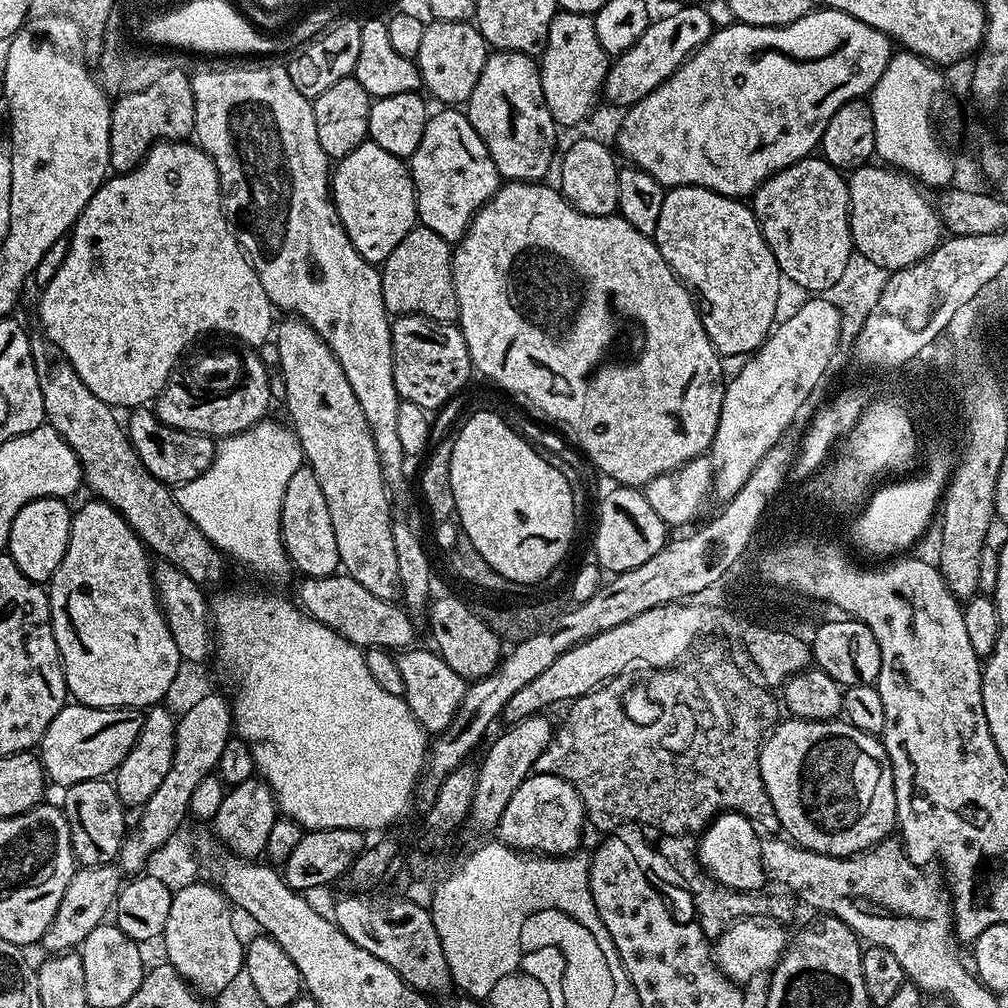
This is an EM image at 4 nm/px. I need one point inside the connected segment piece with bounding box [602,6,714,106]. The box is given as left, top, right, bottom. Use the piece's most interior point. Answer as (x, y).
(666, 45)

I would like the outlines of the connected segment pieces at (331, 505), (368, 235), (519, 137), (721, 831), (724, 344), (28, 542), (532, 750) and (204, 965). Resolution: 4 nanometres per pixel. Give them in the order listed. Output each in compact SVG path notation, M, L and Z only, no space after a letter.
M284 318L281 324L279 321L274 328L274 343L276 346L278 369L280 368L281 374L284 375L284 400L288 403L289 416L287 419L290 421L297 438L300 439L300 448L304 451L307 467L314 470L314 475L318 477L318 483L322 485L322 494L326 498L326 507L330 509L330 523L334 526L334 539L338 542L338 558L340 559L343 571L353 576L359 585L364 586L366 590L370 590L371 594L374 594L375 597L391 602L395 601L401 595L401 590L400 579L398 578L398 557L394 554L394 534L392 533L394 513L392 513L392 504L388 501L390 488L384 482L384 475L380 469L380 459L374 446L372 431L366 422L366 414L362 414L362 406L358 402L358 398L354 398L354 390L350 390L350 382L346 379L346 370L342 370L338 358L334 358L330 346L326 346L324 339L302 319Z
M369 139L350 150L350 154L339 157L337 164L340 165L335 165L330 176L330 191L342 226L362 258L383 265L390 250L418 224L416 187L409 165Z
M517 52L489 53L483 66L482 74L475 83L474 90L466 105L468 120L478 130L490 158L494 158L494 166L500 171L505 181L526 180L540 182L545 179L548 167L553 167L552 151L556 148L556 132L558 126L546 106L545 95L542 94L539 63L531 56Z
M740 812L720 813L701 832L697 841L696 858L699 865L725 888L743 892L761 891L768 879L761 861L763 841L758 838L755 828L755 823Z
M681 186L668 188L664 193L662 214L654 237L662 258L672 267L672 273L698 301L700 321L721 357L747 357L764 343L777 323L776 307L780 304L780 267L760 233L760 223L747 203L723 196L708 188Z
M55 496L30 502L18 510L10 526L7 555L11 556L18 570L22 570L22 574L26 574L26 578L30 578L35 584L47 585L66 554L73 509L64 504L67 503Z
M544 714L528 716L516 724L505 727L505 732L489 746L484 761L479 761L474 796L467 817L474 827L495 829L515 790L534 772L538 758L554 735L554 724L546 717Z
M211 882L188 884L175 889L172 894L163 934L167 963L172 964L180 977L205 998L216 998L238 972L246 968L246 944L236 933L232 912L233 905Z

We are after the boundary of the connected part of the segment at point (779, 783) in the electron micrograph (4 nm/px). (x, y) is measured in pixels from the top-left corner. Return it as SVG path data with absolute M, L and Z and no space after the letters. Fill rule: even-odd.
M843 718L781 719L760 748L760 773L775 819L780 819L781 826L788 831L787 839L809 852L823 856L854 856L889 839L897 827L894 774L883 743Z

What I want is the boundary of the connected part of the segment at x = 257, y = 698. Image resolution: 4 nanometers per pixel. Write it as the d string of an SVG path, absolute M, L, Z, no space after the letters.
M220 592L210 600L210 619L218 633L218 656L226 675L232 679L236 689L230 695L232 705L232 723L239 739L247 744L250 754L256 763L256 772L272 789L276 807L287 819L299 824L305 830L326 830L327 828L388 828L395 820L400 820L413 803L414 793L422 775L426 753L430 747L429 733L412 716L410 706L403 695L383 688L376 681L372 668L361 649L342 634L330 630L330 626L322 626L313 616L308 615L299 604L284 596L255 596L252 592Z

